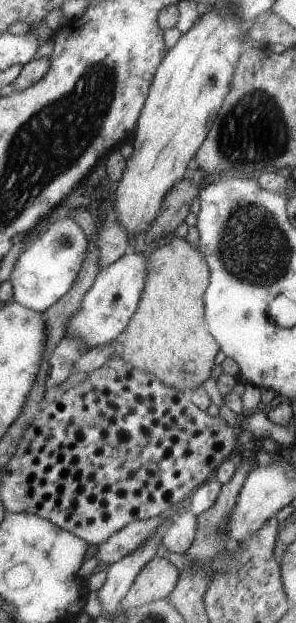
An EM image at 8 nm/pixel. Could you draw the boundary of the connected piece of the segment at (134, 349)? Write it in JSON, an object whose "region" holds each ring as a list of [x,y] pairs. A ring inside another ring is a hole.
{"region":[[[178,236],[146,255],[147,276],[138,309],[120,338],[120,357],[140,371],[152,374],[168,387],[191,393],[211,376],[219,343],[208,331],[204,317],[204,294],[210,283],[210,268],[202,252]]]}

